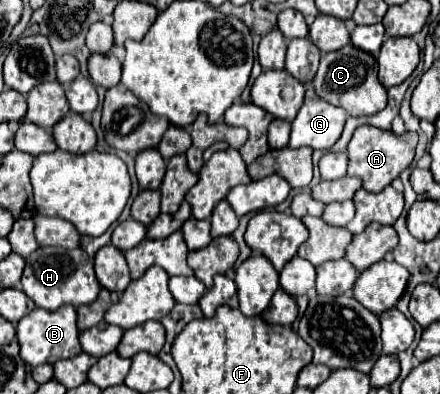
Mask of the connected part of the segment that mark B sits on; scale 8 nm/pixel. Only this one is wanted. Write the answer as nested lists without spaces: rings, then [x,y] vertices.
[[[61,306],[53,312],[47,312],[43,308],[35,308],[31,314],[19,320],[17,324],[17,340],[21,346],[21,358],[29,366],[41,366],[41,364],[55,364],[63,358],[73,358],[81,354],[79,344],[79,328],[77,328],[77,312],[73,306]]]

